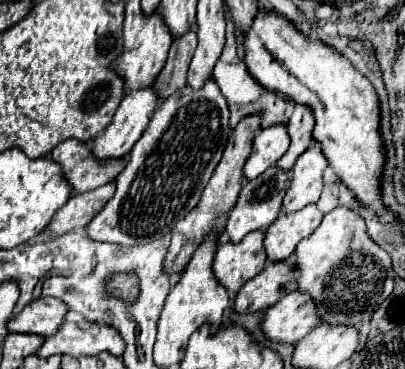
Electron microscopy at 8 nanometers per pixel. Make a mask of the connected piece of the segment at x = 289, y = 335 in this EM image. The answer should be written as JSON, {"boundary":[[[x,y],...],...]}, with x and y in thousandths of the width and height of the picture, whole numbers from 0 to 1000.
{"boundary":[[[733,789],[694,805],[679,827],[659,832],[640,870],[640,886],[664,924],[709,935],[733,930],[763,902],[763,892],[778,892],[783,881],[788,875],[773,816]]]}

